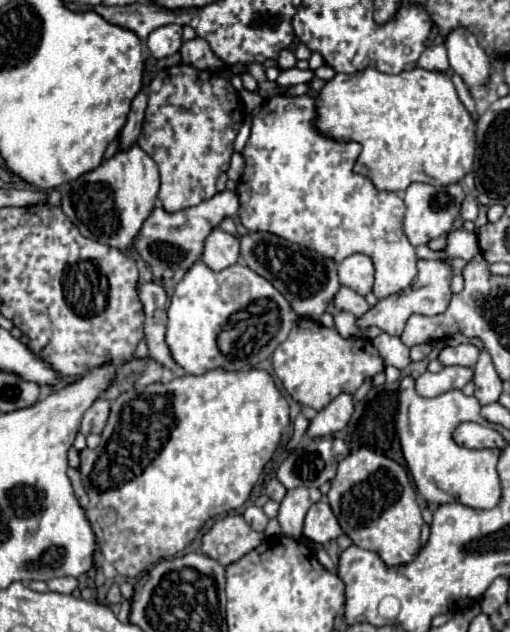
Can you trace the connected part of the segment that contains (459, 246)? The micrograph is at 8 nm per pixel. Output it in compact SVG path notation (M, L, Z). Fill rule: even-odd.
M452 229L448 233L448 245L444 247L444 251L432 251L428 245L420 245L416 247L416 253L420 259L472 259L478 253L478 239L472 231L466 229Z

